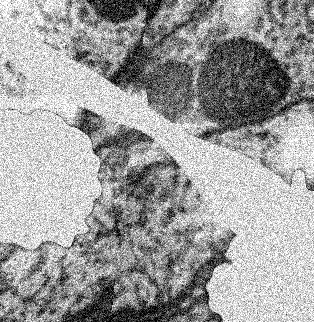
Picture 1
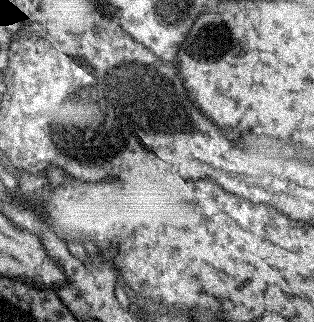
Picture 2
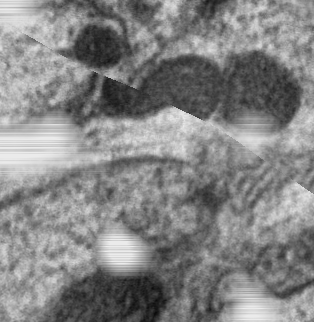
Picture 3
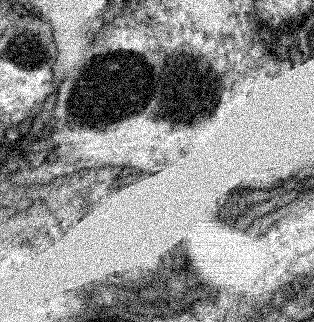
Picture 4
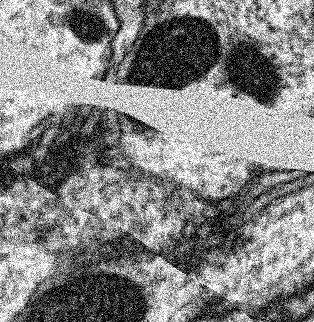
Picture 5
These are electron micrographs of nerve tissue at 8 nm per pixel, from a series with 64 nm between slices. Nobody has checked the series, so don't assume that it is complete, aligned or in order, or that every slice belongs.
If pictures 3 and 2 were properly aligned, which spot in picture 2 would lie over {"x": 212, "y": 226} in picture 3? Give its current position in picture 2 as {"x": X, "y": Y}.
{"x": 113, "y": 274}

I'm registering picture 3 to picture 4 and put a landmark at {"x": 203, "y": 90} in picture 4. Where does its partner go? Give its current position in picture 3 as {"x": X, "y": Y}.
{"x": 274, "y": 98}

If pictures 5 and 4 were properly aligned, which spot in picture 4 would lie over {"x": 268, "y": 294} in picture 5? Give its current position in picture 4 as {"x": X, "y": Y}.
{"x": 252, "y": 314}

